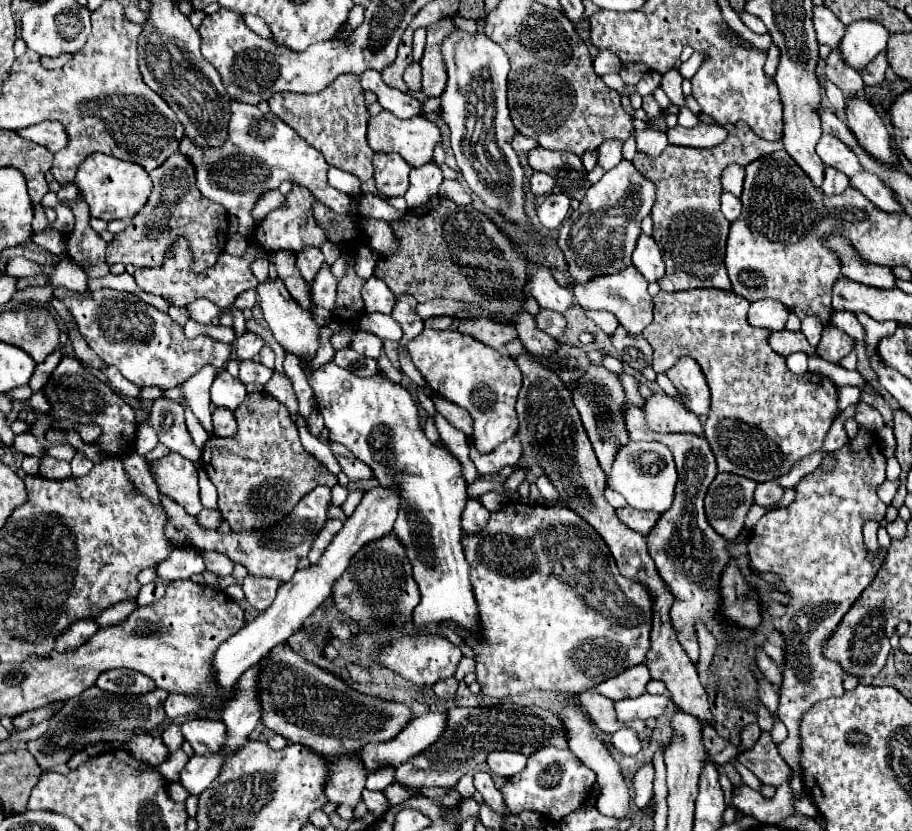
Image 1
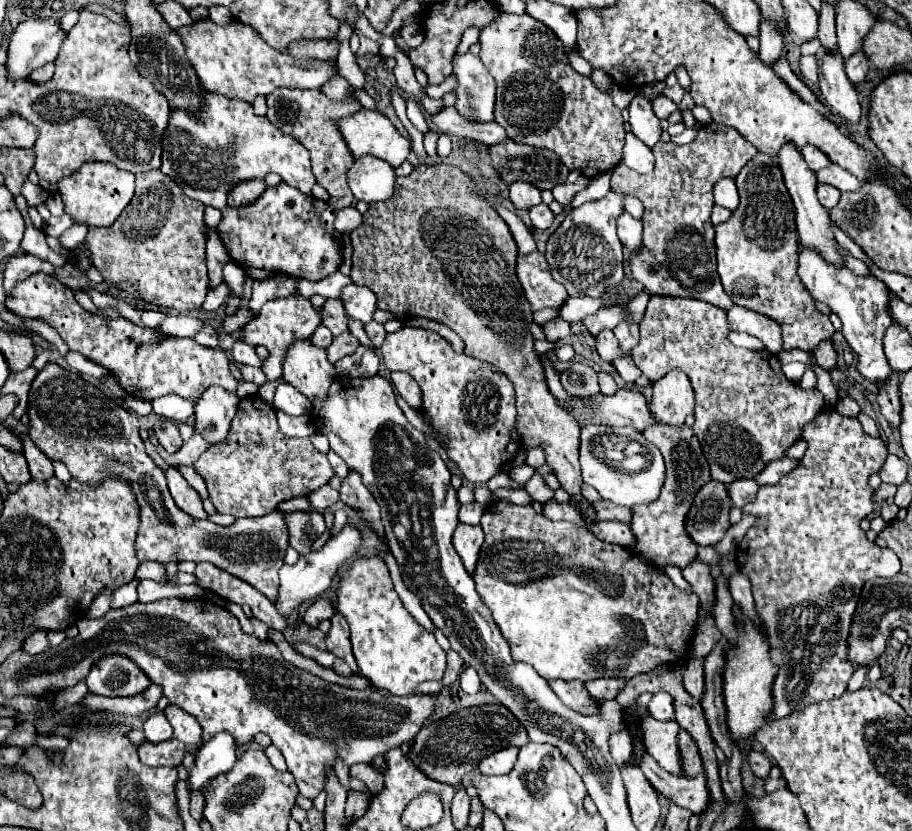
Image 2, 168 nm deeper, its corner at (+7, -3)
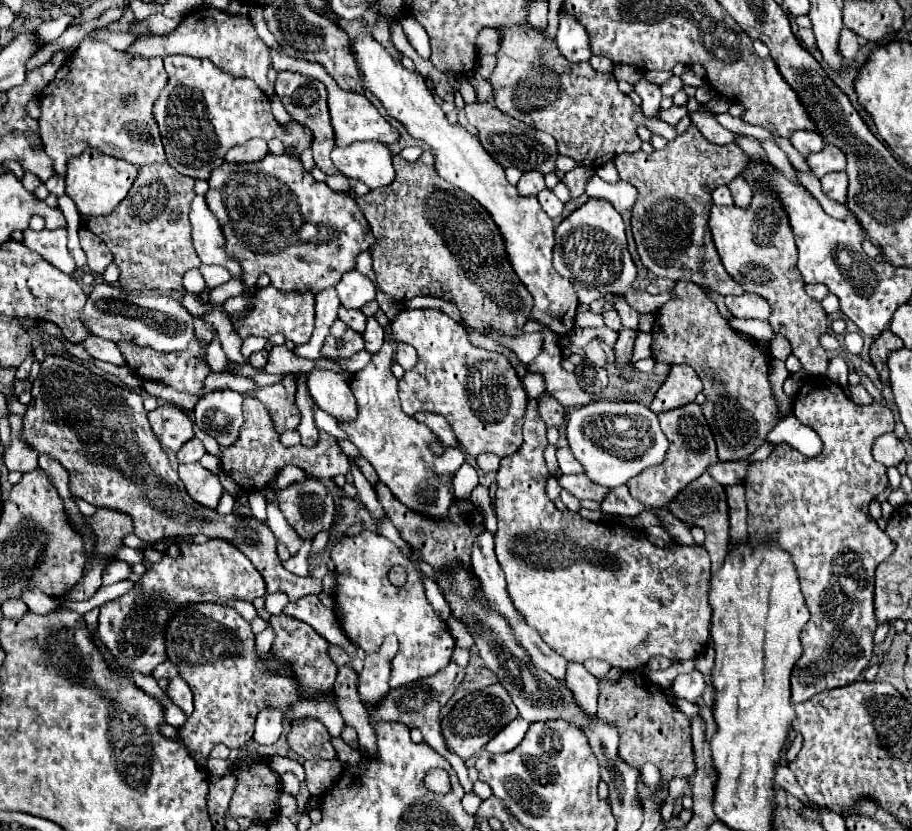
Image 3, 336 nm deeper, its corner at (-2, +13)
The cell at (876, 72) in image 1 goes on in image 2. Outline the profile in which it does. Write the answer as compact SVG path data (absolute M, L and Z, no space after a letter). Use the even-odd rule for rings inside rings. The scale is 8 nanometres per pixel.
M854 52L850 58L844 60L844 70L846 70L846 76L852 84L858 84L866 78L866 72L868 72L868 60L862 52Z

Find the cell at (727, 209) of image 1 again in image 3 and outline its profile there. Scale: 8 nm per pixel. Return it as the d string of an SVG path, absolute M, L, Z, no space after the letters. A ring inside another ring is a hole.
M719 186L715 192L713 192L713 202L717 206L733 206L733 198L731 198L731 192L727 186Z

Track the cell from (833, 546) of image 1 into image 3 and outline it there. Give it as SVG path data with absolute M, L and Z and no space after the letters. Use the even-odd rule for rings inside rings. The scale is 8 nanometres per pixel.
M807 376L799 390L793 414L807 426L811 426L823 440L823 450L809 458L789 444L777 444L775 452L765 462L753 462L745 480L747 490L747 526L749 542L763 544L769 538L777 538L777 544L789 552L803 590L805 604L809 606L811 618L801 630L803 654L797 660L791 674L791 702L805 702L811 696L827 688L839 688L855 682L867 668L873 650L873 634L877 620L873 614L873 582L875 568L895 552L895 542L885 536L877 522L869 516L869 502L875 500L889 488L885 466L877 464L871 456L873 440L887 432L893 432L895 420L887 406L877 402L869 406L855 404L845 390L831 382L827 376ZM843 652L845 662L833 664L831 656Z

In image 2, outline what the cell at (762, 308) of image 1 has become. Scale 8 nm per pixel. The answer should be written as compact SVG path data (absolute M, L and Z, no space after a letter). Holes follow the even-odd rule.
M732 306L726 312L726 320L728 320L730 330L746 332L746 334L762 340L762 344L766 346L768 352L774 352L774 354L782 352L782 348L780 348L780 326L774 320L768 320L768 316L760 316L758 312L752 312L748 308Z

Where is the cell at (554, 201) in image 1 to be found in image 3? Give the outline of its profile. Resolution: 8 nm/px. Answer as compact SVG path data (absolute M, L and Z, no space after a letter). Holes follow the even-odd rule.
M543 190L539 196L537 196L539 204L543 206L543 210L551 216L551 218L557 218L561 212L563 212L563 202L551 192L551 190Z

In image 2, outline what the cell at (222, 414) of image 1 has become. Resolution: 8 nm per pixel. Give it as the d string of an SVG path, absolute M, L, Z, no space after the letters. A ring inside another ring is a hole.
M149 429L148 434L151 443L157 448L157 452L164 460L166 460L166 462L168 462L168 464L170 464L170 466L172 466L172 468L192 466L192 464L200 458L200 454L202 454L204 450L208 450L208 444L204 444L204 438L202 438L200 434L194 434L188 442L184 442L184 444L182 444L182 448L180 448L178 452L168 454L168 452L164 451L164 448L160 446L160 443L154 436L153 429Z

